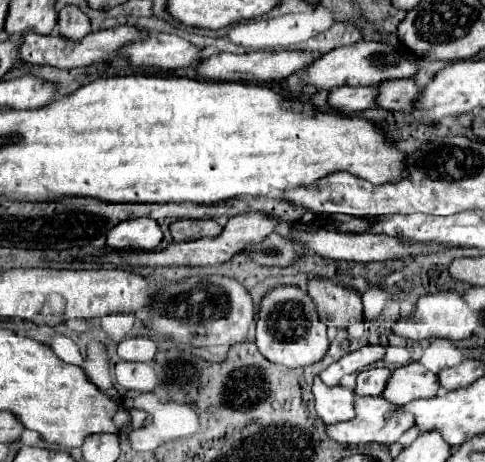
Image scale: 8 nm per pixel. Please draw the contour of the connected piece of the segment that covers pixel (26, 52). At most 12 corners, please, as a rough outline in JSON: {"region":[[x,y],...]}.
{"region":[[98,30],[78,42],[22,36],[26,64],[80,68],[112,60],[120,44],[142,32]]}

